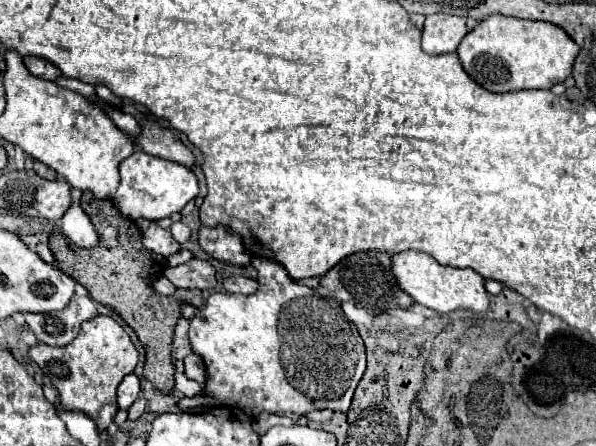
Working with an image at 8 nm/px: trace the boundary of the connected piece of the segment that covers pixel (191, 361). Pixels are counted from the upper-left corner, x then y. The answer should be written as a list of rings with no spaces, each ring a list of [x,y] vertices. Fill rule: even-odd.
[[[190,353],[188,357],[184,357],[184,365],[186,365],[186,377],[188,379],[194,379],[198,381],[202,387],[206,383],[206,369],[204,369],[204,361],[196,355],[196,353]]]

